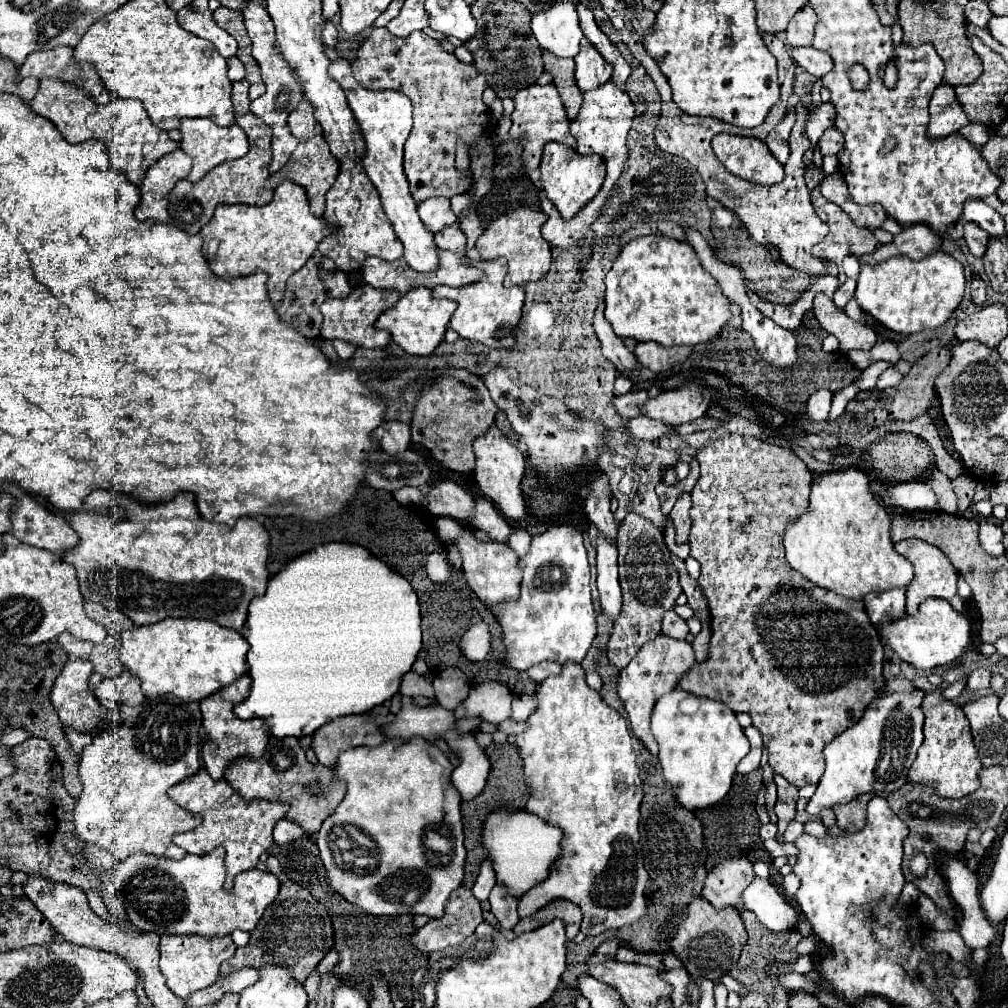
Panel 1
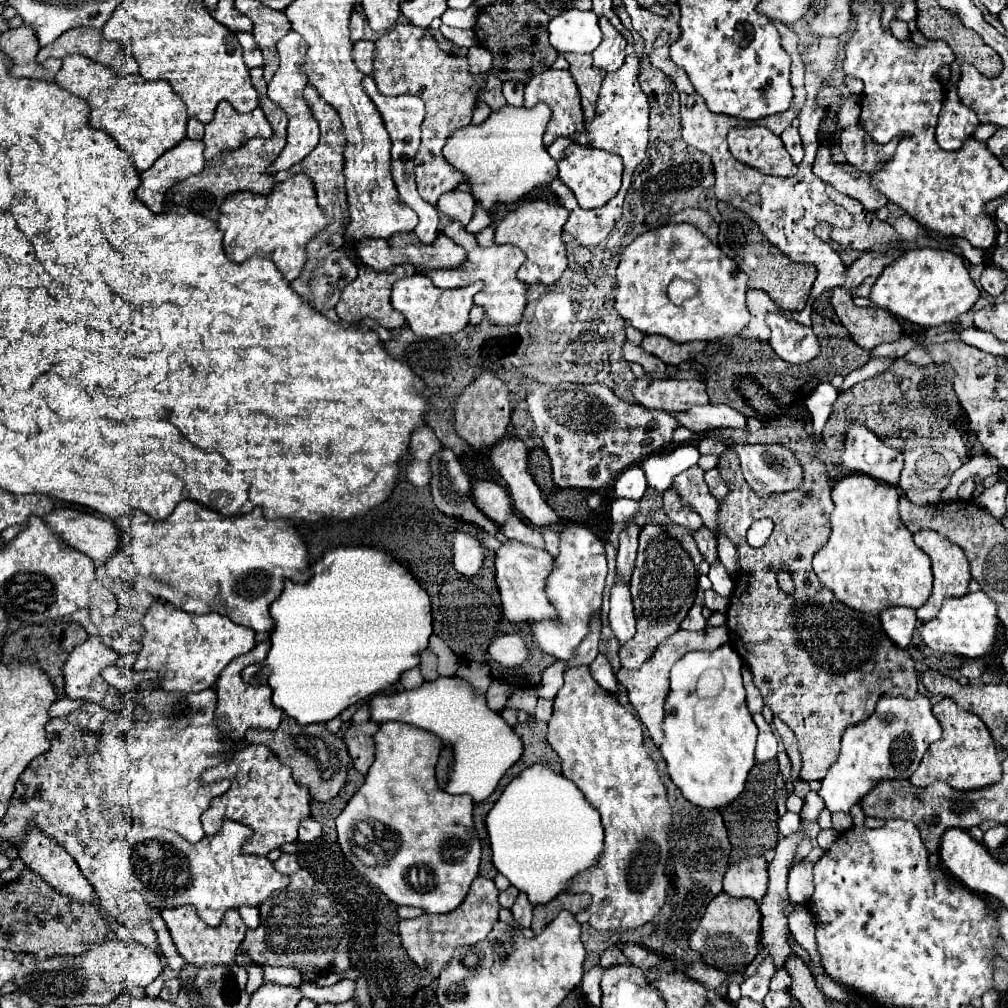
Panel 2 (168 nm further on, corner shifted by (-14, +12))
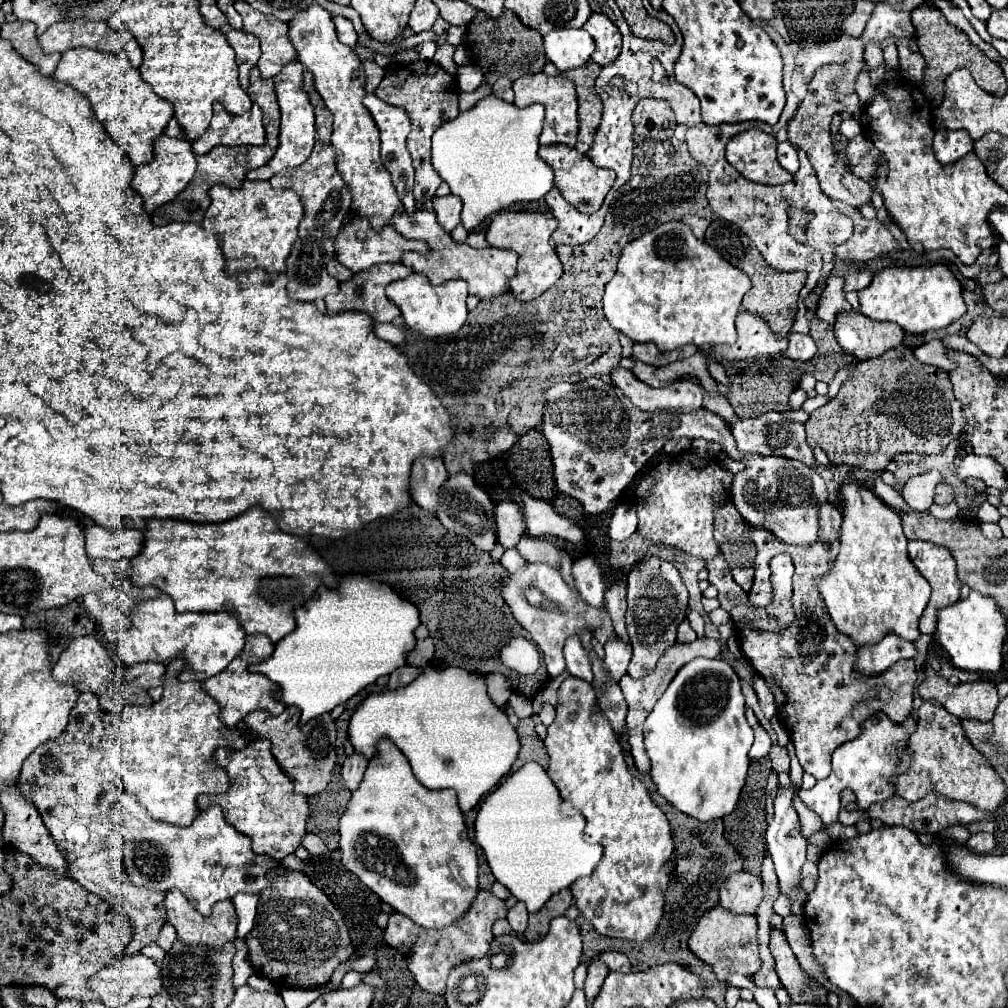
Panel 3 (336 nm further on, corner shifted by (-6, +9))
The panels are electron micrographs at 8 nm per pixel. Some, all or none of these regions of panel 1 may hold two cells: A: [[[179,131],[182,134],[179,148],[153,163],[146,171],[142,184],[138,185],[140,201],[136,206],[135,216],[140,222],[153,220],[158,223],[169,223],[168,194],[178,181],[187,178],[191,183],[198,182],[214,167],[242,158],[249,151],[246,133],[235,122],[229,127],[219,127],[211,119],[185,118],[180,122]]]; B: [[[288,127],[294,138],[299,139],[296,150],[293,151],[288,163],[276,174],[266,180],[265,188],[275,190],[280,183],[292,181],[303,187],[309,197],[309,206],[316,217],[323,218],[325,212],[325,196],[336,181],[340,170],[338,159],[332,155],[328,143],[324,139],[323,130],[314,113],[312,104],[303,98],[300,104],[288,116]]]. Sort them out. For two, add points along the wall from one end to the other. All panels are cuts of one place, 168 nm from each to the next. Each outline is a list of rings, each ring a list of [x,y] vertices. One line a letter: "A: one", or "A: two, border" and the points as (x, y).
A: two, border (179, 148), (191, 159), (191, 167), (187, 177)
B: one

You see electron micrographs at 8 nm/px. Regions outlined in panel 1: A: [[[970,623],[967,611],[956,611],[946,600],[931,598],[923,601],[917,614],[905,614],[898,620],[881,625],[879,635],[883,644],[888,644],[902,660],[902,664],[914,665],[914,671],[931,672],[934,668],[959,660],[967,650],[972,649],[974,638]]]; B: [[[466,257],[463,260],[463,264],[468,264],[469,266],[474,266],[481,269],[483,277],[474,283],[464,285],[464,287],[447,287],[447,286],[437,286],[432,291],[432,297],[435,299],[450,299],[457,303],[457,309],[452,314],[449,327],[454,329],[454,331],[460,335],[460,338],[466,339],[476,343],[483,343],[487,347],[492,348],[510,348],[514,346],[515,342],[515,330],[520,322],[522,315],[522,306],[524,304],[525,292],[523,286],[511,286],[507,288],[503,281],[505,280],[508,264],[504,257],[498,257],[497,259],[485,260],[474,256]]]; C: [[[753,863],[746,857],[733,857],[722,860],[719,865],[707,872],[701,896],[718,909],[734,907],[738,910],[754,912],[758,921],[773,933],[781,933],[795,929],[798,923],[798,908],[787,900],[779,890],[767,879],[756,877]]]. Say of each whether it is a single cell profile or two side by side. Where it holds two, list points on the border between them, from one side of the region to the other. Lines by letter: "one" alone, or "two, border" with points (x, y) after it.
A: one
B: one
C: two, border (755, 876), (741, 893), (742, 906), (744, 908)

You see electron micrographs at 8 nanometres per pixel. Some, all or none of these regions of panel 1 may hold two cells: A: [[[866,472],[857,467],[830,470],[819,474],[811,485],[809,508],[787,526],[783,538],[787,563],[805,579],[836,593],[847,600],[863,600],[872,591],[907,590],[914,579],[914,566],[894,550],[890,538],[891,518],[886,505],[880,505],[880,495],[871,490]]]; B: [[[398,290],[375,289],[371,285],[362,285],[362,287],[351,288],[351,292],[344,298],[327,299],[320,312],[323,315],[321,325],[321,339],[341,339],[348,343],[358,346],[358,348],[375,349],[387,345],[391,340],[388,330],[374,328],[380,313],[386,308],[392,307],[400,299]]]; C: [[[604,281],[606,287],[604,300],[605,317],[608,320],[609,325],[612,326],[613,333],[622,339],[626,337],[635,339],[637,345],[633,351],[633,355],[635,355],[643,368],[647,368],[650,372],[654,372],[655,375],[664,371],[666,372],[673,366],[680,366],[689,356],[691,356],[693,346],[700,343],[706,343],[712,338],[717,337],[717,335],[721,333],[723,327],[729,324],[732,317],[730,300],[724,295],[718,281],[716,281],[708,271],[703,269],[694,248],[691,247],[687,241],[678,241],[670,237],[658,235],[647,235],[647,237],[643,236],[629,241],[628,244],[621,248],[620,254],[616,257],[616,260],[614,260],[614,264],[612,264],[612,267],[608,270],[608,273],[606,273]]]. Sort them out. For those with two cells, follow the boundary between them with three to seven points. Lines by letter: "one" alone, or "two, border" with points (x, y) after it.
A: one
B: one
C: two, border (637, 342), (653, 341), (667, 347), (675, 345), (689, 345), (691, 347)

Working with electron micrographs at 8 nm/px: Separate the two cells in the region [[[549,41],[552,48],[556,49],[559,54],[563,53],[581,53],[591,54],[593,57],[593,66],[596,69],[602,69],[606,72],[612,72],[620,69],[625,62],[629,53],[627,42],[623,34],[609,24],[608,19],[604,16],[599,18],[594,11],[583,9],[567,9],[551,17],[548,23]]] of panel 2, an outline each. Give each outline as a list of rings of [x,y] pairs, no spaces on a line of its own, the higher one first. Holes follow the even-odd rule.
[[[567,9],[551,17],[549,41],[559,54],[591,54],[601,43],[599,18],[594,11]]]
[[[599,17],[599,27],[602,37],[600,45],[591,53],[593,66],[606,72],[616,71],[624,64],[629,53],[624,49],[629,49],[629,46],[624,40],[623,34],[613,28],[606,17]]]

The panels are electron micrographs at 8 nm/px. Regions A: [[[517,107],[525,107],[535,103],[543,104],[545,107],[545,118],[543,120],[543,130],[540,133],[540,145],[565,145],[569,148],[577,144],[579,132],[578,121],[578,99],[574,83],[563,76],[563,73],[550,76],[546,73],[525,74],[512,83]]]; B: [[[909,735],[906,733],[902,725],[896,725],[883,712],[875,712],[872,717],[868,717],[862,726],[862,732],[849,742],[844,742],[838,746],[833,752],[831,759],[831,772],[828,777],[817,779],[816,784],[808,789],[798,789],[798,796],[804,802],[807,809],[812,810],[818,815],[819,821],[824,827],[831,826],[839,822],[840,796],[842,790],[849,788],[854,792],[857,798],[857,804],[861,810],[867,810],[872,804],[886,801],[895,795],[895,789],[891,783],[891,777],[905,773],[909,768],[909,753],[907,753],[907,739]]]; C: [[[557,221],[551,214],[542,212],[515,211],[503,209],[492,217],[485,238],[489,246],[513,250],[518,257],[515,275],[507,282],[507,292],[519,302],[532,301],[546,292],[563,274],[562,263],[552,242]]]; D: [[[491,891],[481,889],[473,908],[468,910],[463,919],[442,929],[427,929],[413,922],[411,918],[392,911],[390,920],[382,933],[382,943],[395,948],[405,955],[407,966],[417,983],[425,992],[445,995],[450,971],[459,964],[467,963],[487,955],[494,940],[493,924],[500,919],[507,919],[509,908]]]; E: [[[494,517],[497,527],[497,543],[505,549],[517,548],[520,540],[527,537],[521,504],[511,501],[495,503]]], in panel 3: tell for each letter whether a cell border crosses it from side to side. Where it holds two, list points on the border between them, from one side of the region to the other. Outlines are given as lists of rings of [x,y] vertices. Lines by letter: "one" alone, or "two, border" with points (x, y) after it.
A: one
B: one
C: one
D: one
E: one

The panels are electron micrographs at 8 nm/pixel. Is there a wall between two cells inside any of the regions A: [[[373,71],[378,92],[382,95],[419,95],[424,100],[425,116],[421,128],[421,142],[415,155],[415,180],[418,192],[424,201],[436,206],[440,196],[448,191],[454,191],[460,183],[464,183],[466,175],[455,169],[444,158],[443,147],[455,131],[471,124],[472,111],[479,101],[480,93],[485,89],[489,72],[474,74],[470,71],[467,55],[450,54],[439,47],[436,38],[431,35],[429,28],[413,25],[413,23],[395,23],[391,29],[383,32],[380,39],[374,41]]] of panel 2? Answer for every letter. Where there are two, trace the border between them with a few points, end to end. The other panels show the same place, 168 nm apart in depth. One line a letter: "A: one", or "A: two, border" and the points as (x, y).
A: one

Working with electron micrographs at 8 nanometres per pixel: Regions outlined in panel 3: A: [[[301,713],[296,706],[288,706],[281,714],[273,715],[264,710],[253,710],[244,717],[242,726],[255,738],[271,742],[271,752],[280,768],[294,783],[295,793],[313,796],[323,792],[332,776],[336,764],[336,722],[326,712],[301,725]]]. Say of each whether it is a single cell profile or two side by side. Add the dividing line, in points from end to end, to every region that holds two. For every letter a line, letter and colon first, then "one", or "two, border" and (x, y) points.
A: one

